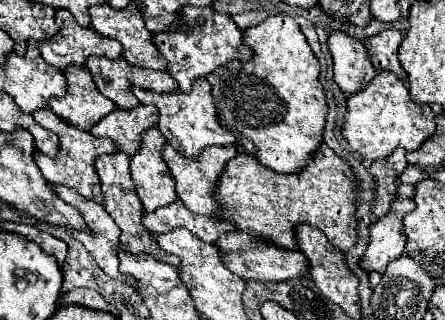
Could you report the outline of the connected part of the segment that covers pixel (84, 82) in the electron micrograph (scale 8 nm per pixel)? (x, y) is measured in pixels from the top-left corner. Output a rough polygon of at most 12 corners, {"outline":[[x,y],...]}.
{"outline":[[85,66],[63,74],[69,90],[49,106],[67,124],[91,130],[117,108],[97,92]]}

